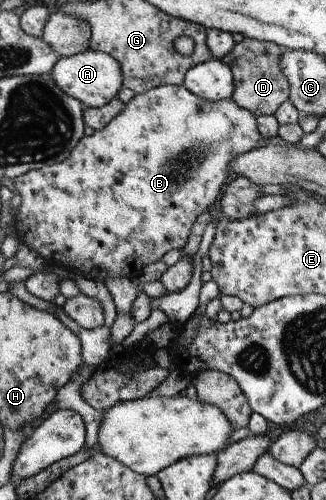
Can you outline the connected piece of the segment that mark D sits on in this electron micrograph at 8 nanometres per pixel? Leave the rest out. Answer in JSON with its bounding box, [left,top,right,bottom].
[221,38,289,117]

